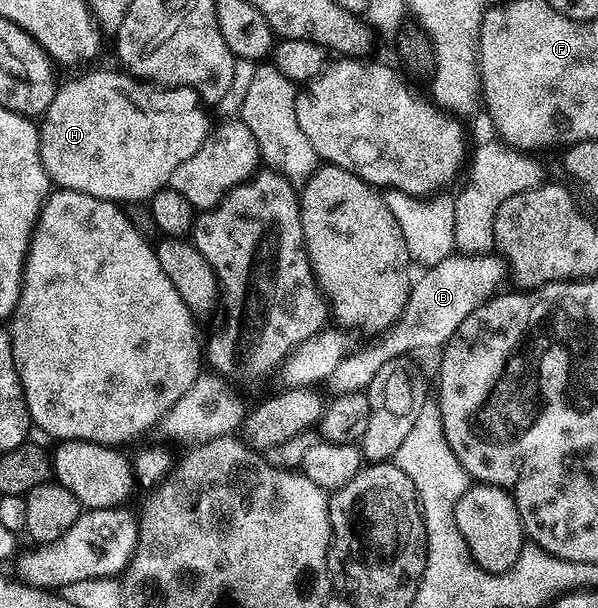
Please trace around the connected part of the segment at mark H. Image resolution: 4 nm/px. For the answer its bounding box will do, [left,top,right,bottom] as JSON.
[38,69,214,203]

